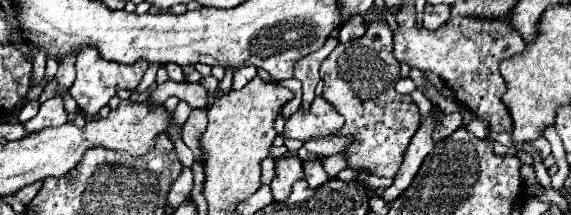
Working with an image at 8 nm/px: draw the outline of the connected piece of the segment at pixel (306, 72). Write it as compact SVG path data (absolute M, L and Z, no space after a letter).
M328 38L326 44L318 52L314 52L312 56L306 56L304 60L294 64L294 78L298 78L302 82L302 104L300 104L300 108L304 112L308 112L308 108L314 100L314 88L320 82L320 74L318 74L320 64L336 48L336 44L338 44L338 40Z

